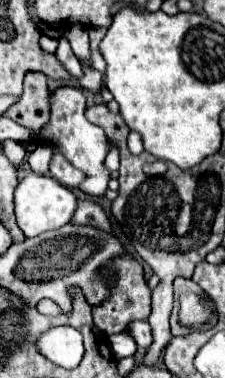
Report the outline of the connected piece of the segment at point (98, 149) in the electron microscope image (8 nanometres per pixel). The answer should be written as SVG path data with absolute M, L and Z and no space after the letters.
M72 86L58 88L52 94L52 116L48 126L42 130L42 142L52 150L64 154L72 166L76 166L86 174L84 182L78 186L84 194L102 198L108 190L108 180L110 180L110 170L104 166L104 158L108 154L110 144L104 130L86 120L84 110L86 110L86 98L80 88L72 88Z

